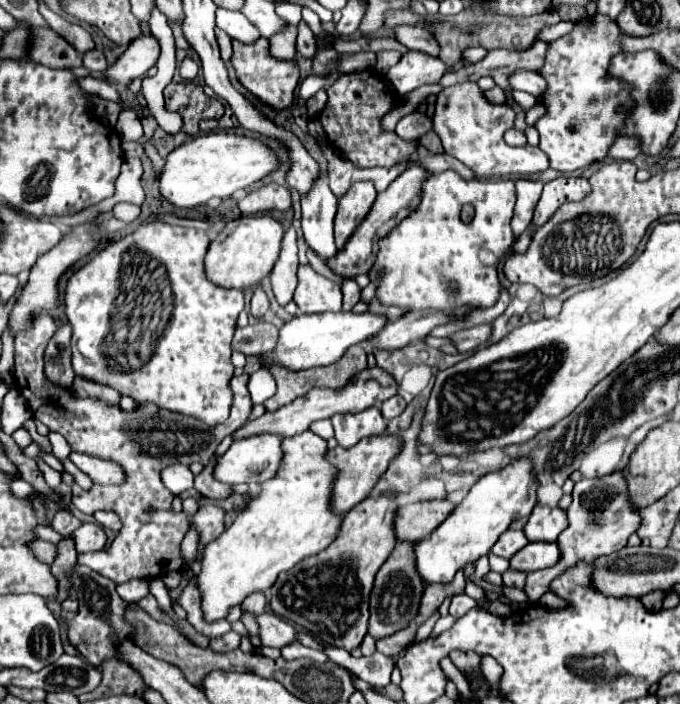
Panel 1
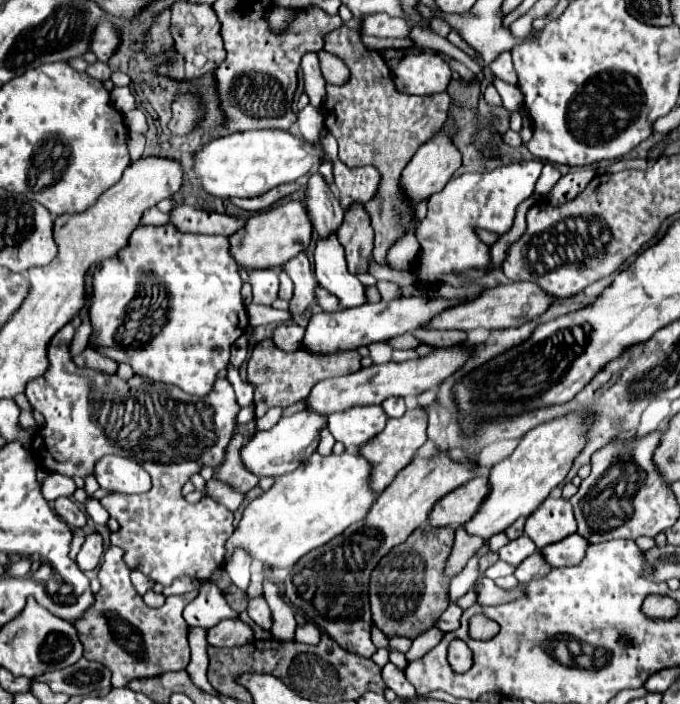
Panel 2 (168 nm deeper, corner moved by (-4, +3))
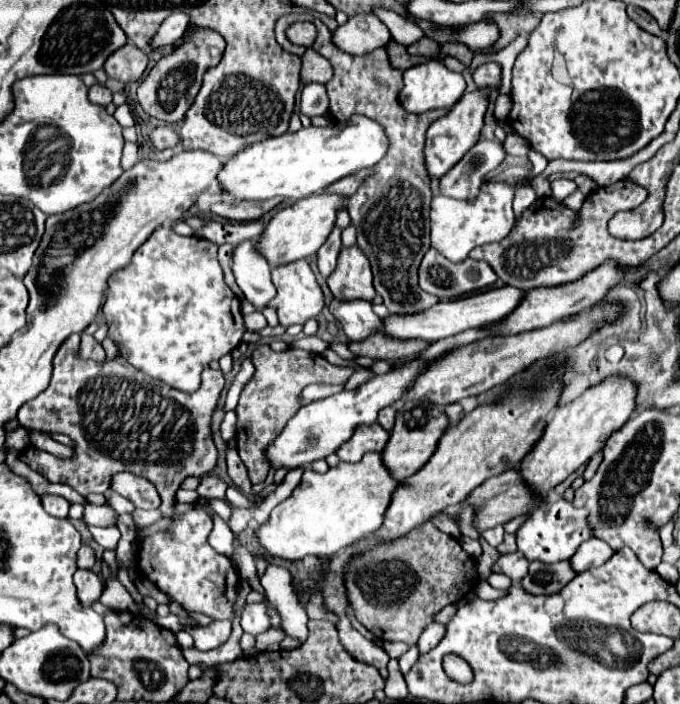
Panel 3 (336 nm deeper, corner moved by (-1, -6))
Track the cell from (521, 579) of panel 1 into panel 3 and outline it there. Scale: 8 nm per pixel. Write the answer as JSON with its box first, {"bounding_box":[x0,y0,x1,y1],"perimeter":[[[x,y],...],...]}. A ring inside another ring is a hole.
{"bounding_box":[523,561,577,595],"perimeter":[[[539,561],[529,565],[529,573],[523,579],[523,589],[533,595],[551,595],[559,593],[577,573],[571,569],[569,561],[559,561],[553,565],[543,565]]]}

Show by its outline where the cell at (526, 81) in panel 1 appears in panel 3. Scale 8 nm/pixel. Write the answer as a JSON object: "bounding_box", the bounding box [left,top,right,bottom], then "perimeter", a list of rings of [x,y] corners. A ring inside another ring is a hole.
{"bounding_box":[473,63,501,89],"perimeter":[[[483,63],[479,67],[473,69],[473,81],[477,83],[477,87],[489,87],[497,89],[501,83],[501,65],[497,63]]]}

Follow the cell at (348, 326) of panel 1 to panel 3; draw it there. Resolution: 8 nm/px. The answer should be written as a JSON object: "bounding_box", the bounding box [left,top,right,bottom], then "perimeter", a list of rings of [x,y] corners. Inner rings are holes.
{"bounding_box":[383,285,525,343],"perimeter":[[[505,285],[501,289],[489,289],[489,291],[461,297],[455,301],[441,301],[425,313],[387,317],[383,321],[383,333],[387,333],[389,337],[395,337],[395,339],[423,339],[423,341],[433,343],[433,341],[457,335],[467,329],[483,329],[483,327],[491,327],[491,325],[503,321],[507,315],[511,315],[517,309],[517,305],[523,301],[523,297],[525,297],[523,289]]]}

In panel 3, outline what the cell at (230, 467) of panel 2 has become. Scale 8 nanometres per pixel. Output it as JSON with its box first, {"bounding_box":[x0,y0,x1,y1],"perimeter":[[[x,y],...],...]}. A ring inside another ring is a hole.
{"bounding_box":[237,343,353,483],"perimeter":[[[261,343],[253,351],[253,365],[257,367],[255,377],[245,385],[237,413],[237,451],[241,461],[247,465],[251,483],[265,481],[269,473],[269,461],[265,459],[265,449],[273,443],[275,437],[283,431],[287,421],[301,409],[301,391],[311,383],[345,383],[353,369],[351,367],[335,367],[325,361],[323,355],[301,351],[301,349],[287,349],[287,351],[271,351],[267,343]]]}

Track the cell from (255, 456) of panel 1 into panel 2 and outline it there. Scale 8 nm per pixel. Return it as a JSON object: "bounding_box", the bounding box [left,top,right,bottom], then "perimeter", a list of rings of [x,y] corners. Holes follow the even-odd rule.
{"bounding_box":[240,410,326,478],"perimeter":[[[302,410],[302,412],[292,414],[292,416],[286,416],[274,428],[256,432],[240,448],[240,460],[242,460],[242,464],[244,464],[246,470],[254,472],[260,478],[262,476],[278,478],[278,476],[290,474],[290,472],[294,472],[294,468],[298,468],[298,464],[302,464],[304,460],[308,460],[308,456],[316,450],[318,440],[320,440],[318,430],[324,424],[326,424],[326,418],[320,416],[320,414],[316,414],[316,412],[310,412],[310,410]]]}

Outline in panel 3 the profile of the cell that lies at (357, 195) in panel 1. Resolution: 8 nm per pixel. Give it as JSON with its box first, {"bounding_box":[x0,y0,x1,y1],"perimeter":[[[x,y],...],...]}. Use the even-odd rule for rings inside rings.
{"bounding_box":[327,245,377,303],"perimeter":[[[357,245],[341,249],[337,269],[327,279],[327,285],[333,297],[341,301],[363,299],[371,303],[373,297],[377,295],[373,289],[373,275],[369,261]]]}

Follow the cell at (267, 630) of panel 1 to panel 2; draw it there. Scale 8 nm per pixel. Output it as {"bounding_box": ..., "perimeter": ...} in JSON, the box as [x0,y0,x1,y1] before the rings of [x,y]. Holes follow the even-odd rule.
{"bounding_box":[248,598,272,630],"perimeter":[[[254,598],[248,602],[248,616],[258,624],[262,626],[264,630],[270,630],[272,628],[272,612],[266,604],[264,598]]]}

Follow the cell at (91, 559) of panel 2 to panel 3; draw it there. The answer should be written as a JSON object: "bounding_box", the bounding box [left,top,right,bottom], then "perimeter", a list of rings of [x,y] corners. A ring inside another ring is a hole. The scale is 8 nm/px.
{"bounding_box":[75,569,105,607],"perimeter":[[[77,569],[77,573],[75,573],[75,587],[77,587],[79,601],[85,607],[91,607],[95,601],[99,601],[101,593],[105,589],[105,585],[97,577],[97,573],[87,571],[87,569]]]}

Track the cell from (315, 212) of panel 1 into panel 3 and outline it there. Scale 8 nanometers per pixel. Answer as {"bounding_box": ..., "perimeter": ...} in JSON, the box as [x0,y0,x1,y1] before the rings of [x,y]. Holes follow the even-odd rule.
{"bounding_box":[329,299,379,341],"perimeter":[[[333,299],[329,311],[341,323],[349,341],[363,341],[379,333],[379,317],[367,301],[337,301]]]}

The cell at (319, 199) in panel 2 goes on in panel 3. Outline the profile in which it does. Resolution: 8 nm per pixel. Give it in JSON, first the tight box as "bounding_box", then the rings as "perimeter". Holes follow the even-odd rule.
{"bounding_box":[319,227,341,279],"perimeter":[[[333,227],[331,235],[327,237],[325,245],[319,249],[319,273],[323,275],[323,279],[327,279],[333,271],[335,271],[335,265],[337,265],[337,257],[339,257],[339,251],[341,251],[341,229],[339,227]]]}

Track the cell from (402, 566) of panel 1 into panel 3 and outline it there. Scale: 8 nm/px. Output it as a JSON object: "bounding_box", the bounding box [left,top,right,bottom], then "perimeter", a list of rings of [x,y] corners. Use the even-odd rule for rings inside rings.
{"bounding_box":[343,523,479,645],"perimeter":[[[423,523],[391,543],[375,545],[367,553],[351,557],[347,565],[343,585],[347,589],[347,599],[351,601],[351,611],[359,623],[363,623],[379,641],[403,641],[407,645],[417,643],[419,635],[433,621],[433,615],[439,609],[463,599],[479,581],[477,559],[467,555],[455,537],[439,531],[433,523]]]}

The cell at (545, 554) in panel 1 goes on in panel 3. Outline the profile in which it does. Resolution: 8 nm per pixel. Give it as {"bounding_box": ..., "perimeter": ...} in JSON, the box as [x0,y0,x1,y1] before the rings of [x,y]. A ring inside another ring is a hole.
{"bounding_box":[571,537,615,573],"perimeter":[[[597,537],[585,541],[579,551],[571,557],[571,565],[577,573],[587,571],[591,567],[601,567],[611,559],[611,553],[615,553],[605,541],[599,541]]]}

